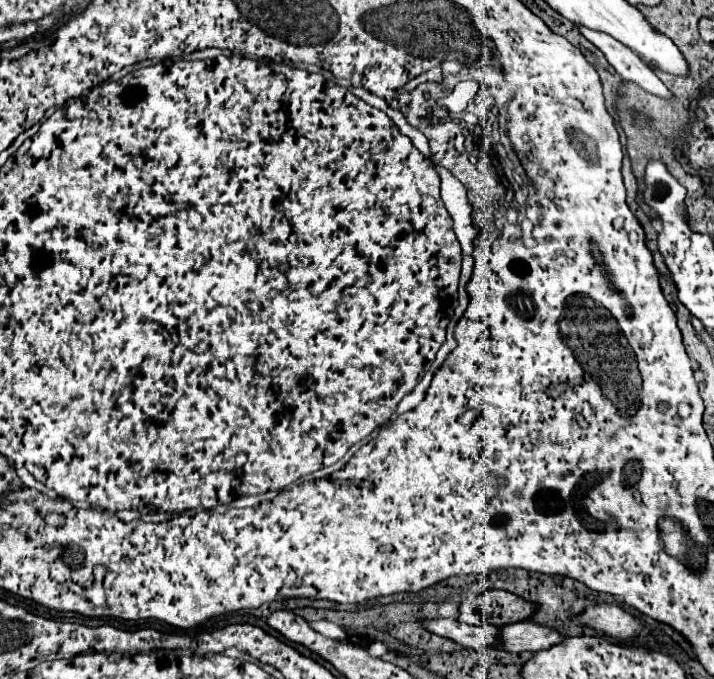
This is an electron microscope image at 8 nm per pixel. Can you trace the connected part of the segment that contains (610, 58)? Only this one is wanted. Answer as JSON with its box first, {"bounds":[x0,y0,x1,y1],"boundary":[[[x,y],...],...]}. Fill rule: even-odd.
{"bounds":[577,26,673,98],"boundary":[[[577,26],[577,28],[585,38],[589,38],[605,54],[607,62],[619,72],[621,78],[639,84],[643,90],[647,90],[655,96],[661,96],[661,98],[673,96],[665,88],[665,84],[655,76],[655,72],[631,48],[625,48],[621,42],[613,40],[613,36],[609,36],[605,32],[597,32],[597,30],[589,30],[589,28],[581,28],[581,26]]]}

